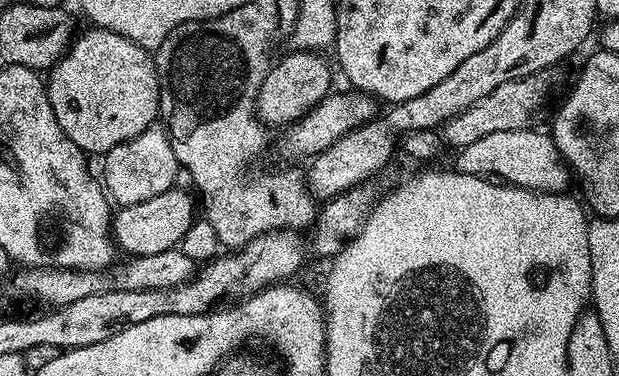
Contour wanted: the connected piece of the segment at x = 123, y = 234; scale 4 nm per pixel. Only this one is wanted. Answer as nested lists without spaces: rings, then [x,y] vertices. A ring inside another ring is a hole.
[[[172,189],[153,197],[150,201],[141,201],[141,205],[119,207],[114,212],[111,233],[120,252],[128,256],[165,253],[165,249],[179,245],[197,219],[197,203],[190,199],[186,190]]]

